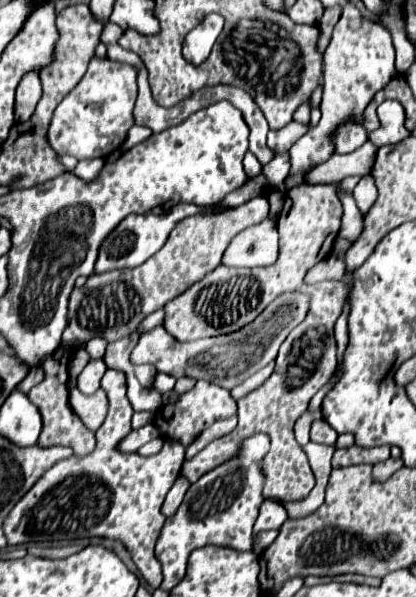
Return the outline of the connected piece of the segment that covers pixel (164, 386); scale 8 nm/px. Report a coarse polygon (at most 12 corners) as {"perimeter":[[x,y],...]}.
{"perimeter":[[158,372],[154,388],[163,395],[174,388],[174,376]]}

